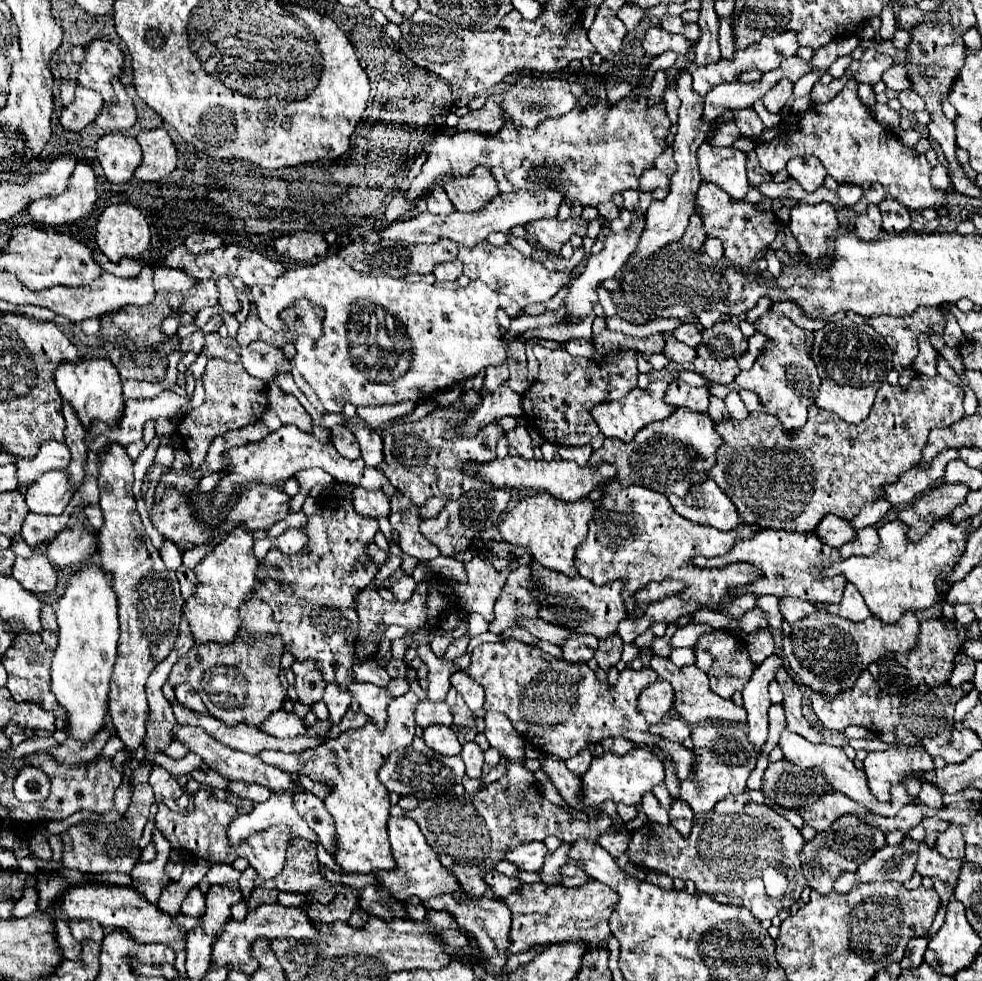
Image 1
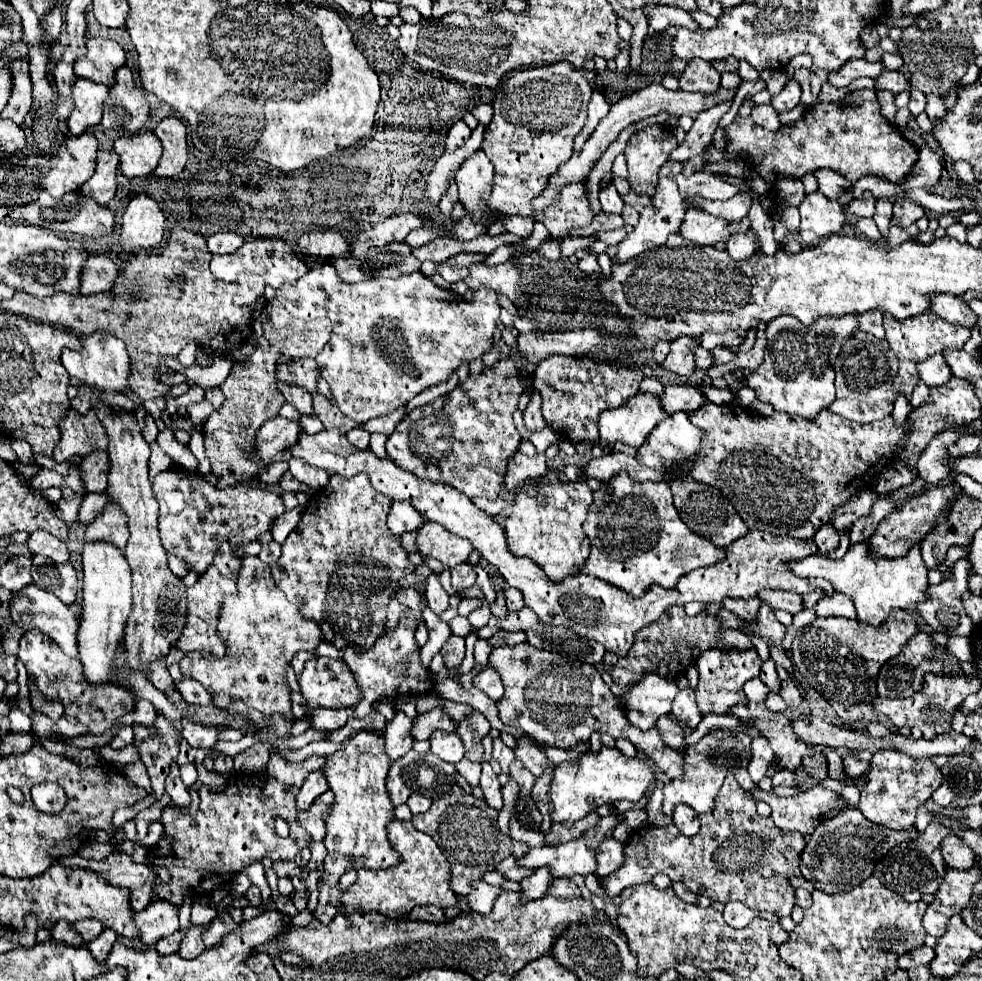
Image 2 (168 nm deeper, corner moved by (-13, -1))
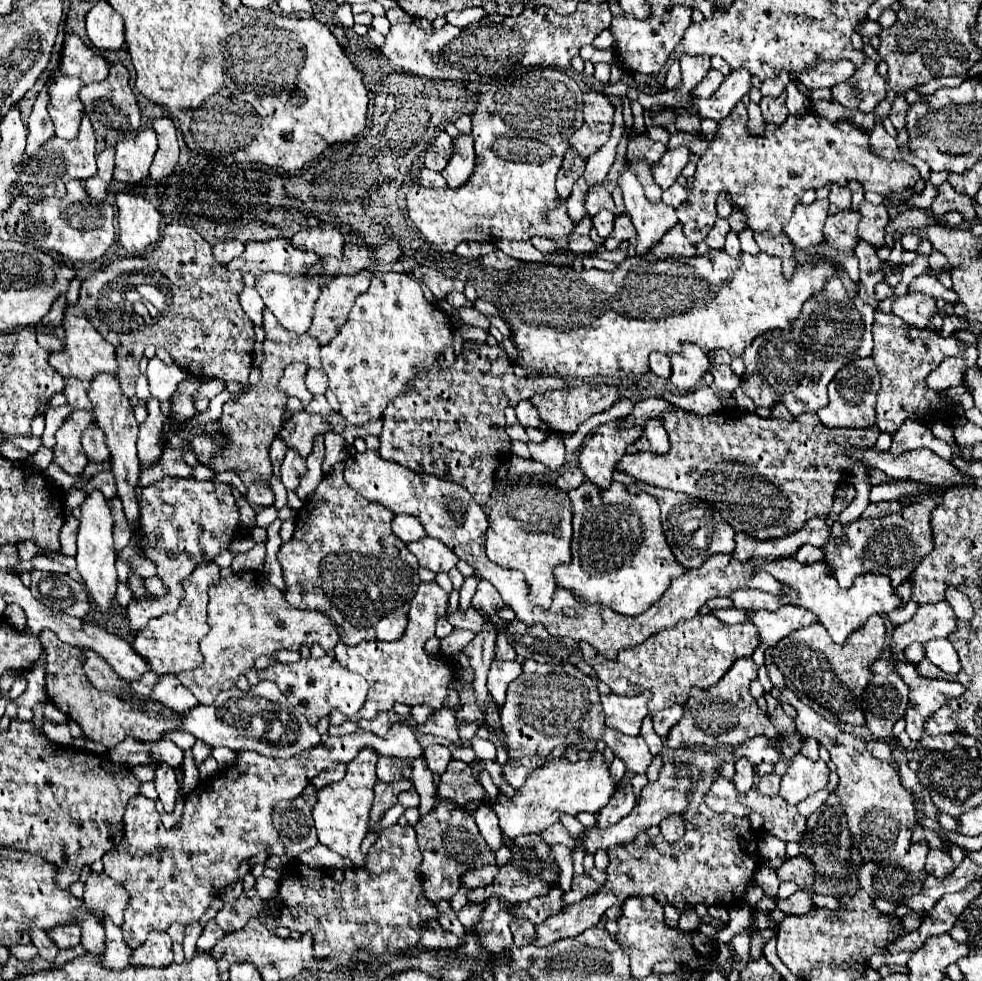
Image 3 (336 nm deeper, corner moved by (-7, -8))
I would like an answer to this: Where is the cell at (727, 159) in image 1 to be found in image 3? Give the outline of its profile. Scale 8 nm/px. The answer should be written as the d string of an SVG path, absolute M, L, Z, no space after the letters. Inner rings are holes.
M675 182L668 190L662 193L662 202L666 202L668 206L678 206L686 201L688 197L688 189Z

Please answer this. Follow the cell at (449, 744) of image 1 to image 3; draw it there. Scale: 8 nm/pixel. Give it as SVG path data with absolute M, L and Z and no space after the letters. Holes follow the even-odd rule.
M432 746L432 748L426 748L424 750L424 758L428 762L428 768L436 774L444 774L450 760L452 760L452 754L446 746Z

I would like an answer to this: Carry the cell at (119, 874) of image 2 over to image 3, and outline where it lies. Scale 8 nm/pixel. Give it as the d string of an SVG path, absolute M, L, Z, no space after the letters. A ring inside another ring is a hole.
M106 872L90 874L84 886L84 902L88 908L106 914L116 926L122 924L122 914L128 902L124 886L118 886Z

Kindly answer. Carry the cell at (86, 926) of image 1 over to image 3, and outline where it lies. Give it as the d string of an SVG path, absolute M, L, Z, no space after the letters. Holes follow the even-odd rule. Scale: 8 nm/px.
M76 924L74 926L58 926L58 928L50 930L48 934L56 942L58 948L74 948L80 944L80 938L82 938L82 930Z

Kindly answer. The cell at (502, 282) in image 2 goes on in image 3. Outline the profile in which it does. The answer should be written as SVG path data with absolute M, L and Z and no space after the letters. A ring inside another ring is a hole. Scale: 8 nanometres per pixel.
M450 292L448 296L446 296L446 300L454 306L454 308L460 308L460 306L468 306L468 308L474 308L474 302L470 302L466 296L464 296L464 292Z

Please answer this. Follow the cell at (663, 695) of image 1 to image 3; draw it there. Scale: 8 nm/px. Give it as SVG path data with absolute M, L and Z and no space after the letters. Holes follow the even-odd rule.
M642 692L638 696L602 696L602 706L606 714L606 726L616 728L628 736L638 736L642 720L650 714L648 712L650 692Z

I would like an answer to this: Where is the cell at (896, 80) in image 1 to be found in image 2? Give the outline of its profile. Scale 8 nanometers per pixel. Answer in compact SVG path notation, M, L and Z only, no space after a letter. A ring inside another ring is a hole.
M884 69L884 71L876 77L874 83L876 83L876 85L874 85L876 91L884 91L884 89L888 89L888 91L892 91L892 93L910 91L910 83L908 83L906 77L904 77L902 73L898 73L898 71L886 71L886 69Z

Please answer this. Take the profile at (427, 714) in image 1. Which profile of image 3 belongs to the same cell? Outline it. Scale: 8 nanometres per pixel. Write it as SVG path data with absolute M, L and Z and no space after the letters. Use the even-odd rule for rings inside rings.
M394 724L384 738L364 730L348 736L326 736L324 744L314 750L282 762L242 750L232 768L222 770L208 784L194 788L186 796L182 820L172 830L162 826L154 800L140 794L134 796L124 814L124 840L102 858L104 872L124 884L130 894L122 924L126 942L138 948L152 930L168 930L172 922L186 926L200 920L212 898L220 896L226 886L238 880L242 860L260 852L286 856L286 846L272 824L274 806L282 800L296 798L322 770L334 764L348 764L364 746L372 746L380 756L402 760L420 758L424 752L416 732L402 724Z

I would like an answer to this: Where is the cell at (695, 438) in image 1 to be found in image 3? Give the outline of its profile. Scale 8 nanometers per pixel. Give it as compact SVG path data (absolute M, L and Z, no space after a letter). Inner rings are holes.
M650 420L648 424L644 424L644 434L638 440L638 444L634 444L638 452L666 452L670 450L670 438L662 426L662 420Z

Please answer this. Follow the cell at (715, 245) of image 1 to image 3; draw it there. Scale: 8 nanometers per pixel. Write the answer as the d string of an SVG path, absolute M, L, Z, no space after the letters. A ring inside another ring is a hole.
M728 232L724 250L726 250L726 254L730 254L730 256L738 258L738 254L740 254L742 250L740 250L740 240L738 240L738 234L736 234L736 232Z

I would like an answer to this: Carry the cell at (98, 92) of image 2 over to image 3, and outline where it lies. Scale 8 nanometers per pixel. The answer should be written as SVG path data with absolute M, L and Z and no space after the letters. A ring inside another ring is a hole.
M56 76L50 84L50 118L56 126L56 136L64 140L74 140L78 136L78 126L84 114L82 100L78 92L84 84L78 78Z

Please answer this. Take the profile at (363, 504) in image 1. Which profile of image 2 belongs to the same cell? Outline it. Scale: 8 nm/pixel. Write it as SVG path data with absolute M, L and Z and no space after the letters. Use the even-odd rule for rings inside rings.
M394 503L392 511L388 513L388 527L394 535L404 535L408 531L416 531L424 525L424 517L418 511L412 511L408 503Z

